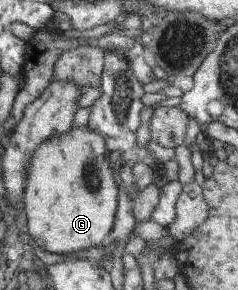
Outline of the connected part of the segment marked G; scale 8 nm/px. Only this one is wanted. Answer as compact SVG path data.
M87 125L52 136L35 149L23 198L30 236L55 254L73 254L89 246L106 244L119 206L106 138Z

